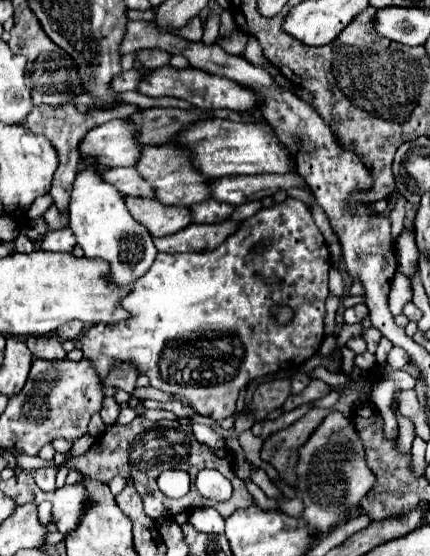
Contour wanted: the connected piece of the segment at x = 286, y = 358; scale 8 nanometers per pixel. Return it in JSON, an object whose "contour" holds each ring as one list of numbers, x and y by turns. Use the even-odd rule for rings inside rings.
{"contour":[[285,198,283,202,279,204,273,204,269,208,261,208,257,214,253,214,251,218,247,218,245,222,239,224,239,228,235,230,235,234,231,234,217,250,205,250,205,252,187,252,187,254,165,254,165,252,159,252,153,266,147,270,145,276,141,276,135,284,133,284,133,290,121,300,121,306,131,314,129,316,129,322,123,320,123,322,115,322,115,324,95,324,91,328,87,328,79,342,81,342,81,350,83,350,83,358,87,362,91,362,91,366,97,370,99,378,107,378,111,368,115,364,121,364,121,362,127,362,131,364,139,374,147,376,149,378,149,384,153,388,159,388,167,394,173,394,181,400,185,400,197,414,201,416,207,416,211,420,225,420,229,418,233,412,235,412,235,404,237,404,237,396,239,396,239,390,253,378,257,376,265,376,265,374,275,374,284,368,299,368,301,364,305,364,313,354,317,354,323,338,325,338,325,298,329,294,329,284,327,284,327,274,329,274,329,248,327,248,327,242,325,238,321,236,319,228,315,226,315,220,311,216,311,210,307,208,305,202,297,200,297,198],[263,240,265,246,261,252,255,252,253,246],[269,278,279,278,283,280,283,284,267,284],[273,304,287,304,293,312,295,312,295,318,287,324,287,326,279,326,277,322,273,322,271,314,269,314,269,308]]}

